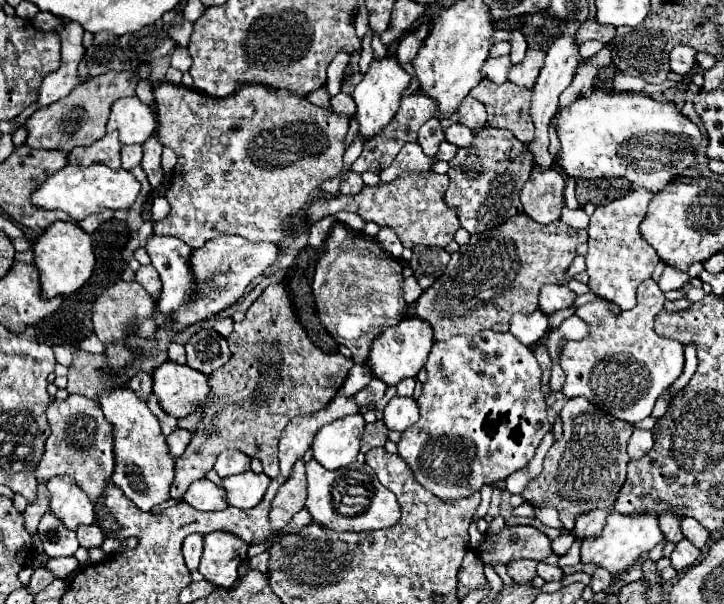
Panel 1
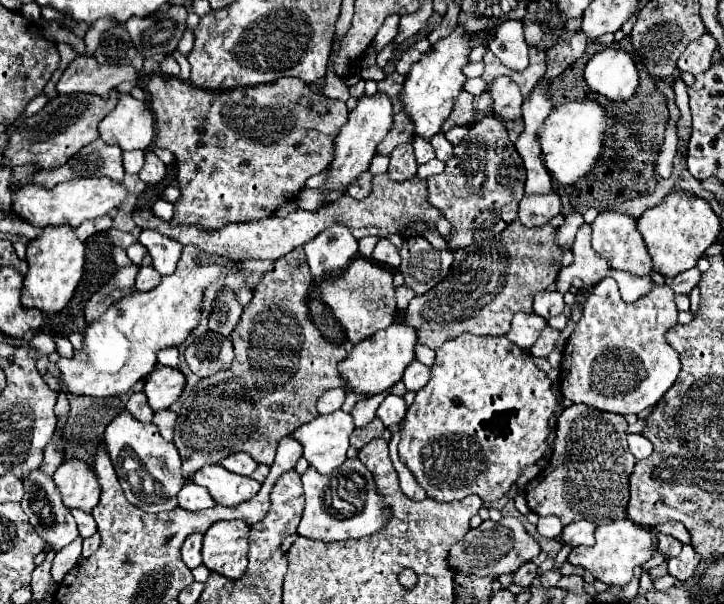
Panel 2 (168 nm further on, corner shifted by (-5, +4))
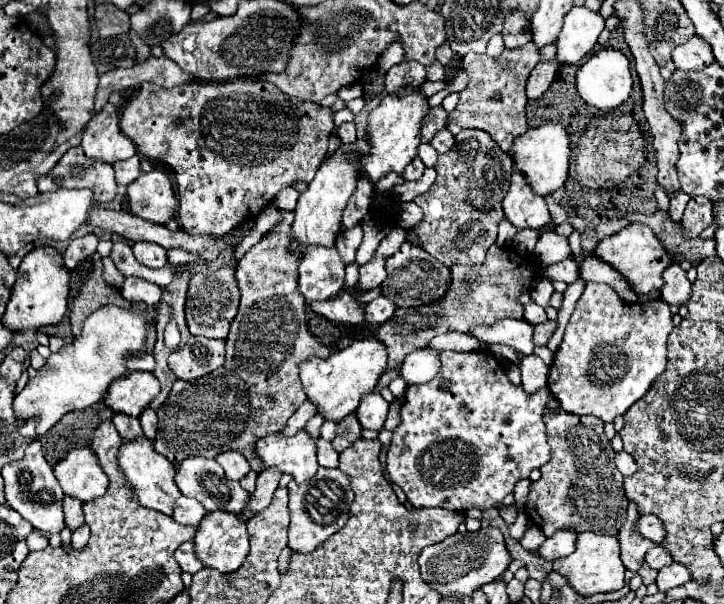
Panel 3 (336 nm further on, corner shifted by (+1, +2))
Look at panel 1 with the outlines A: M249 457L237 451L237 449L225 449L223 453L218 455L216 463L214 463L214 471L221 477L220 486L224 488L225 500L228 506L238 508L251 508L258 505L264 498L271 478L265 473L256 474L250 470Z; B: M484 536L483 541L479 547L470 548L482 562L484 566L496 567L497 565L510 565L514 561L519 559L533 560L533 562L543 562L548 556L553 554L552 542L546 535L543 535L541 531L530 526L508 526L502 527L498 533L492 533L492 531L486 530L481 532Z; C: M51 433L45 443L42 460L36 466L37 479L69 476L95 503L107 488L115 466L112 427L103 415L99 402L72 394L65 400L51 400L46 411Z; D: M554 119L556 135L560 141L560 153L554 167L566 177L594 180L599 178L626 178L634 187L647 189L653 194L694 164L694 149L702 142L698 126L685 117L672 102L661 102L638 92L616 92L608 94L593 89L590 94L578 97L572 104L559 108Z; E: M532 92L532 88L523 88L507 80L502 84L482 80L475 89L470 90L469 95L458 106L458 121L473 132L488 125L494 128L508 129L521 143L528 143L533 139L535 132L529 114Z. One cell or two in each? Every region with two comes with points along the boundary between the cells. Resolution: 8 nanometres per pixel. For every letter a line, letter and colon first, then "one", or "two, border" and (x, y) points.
A: two, border (250, 471), (229, 474), (221, 478)
B: one
C: one
D: one
E: two, border (469, 94), (485, 108), (488, 124)

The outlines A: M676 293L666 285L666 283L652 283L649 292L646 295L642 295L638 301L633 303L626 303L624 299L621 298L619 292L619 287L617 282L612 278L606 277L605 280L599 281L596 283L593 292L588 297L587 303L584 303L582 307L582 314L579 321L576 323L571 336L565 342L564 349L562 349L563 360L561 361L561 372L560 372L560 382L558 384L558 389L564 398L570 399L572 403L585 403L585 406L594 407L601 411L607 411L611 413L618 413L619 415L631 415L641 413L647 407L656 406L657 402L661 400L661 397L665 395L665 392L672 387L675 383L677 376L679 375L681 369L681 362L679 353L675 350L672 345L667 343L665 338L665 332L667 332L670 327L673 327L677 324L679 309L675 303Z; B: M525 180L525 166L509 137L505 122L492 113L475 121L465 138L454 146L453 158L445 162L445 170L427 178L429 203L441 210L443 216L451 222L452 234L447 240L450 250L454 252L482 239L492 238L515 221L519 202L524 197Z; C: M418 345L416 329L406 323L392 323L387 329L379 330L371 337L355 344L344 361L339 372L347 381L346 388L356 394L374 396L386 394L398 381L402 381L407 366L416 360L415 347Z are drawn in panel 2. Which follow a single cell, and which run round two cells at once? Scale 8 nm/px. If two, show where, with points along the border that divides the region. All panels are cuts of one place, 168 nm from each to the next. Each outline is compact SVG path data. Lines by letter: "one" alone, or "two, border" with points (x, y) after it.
A: one
B: one
C: one

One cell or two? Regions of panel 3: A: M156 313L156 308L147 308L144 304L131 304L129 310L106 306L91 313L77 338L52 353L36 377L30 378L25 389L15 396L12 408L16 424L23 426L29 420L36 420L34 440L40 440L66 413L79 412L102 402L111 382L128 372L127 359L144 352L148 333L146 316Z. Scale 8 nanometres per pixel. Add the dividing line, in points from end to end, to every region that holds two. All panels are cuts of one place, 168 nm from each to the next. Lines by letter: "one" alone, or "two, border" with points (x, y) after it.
A: one

